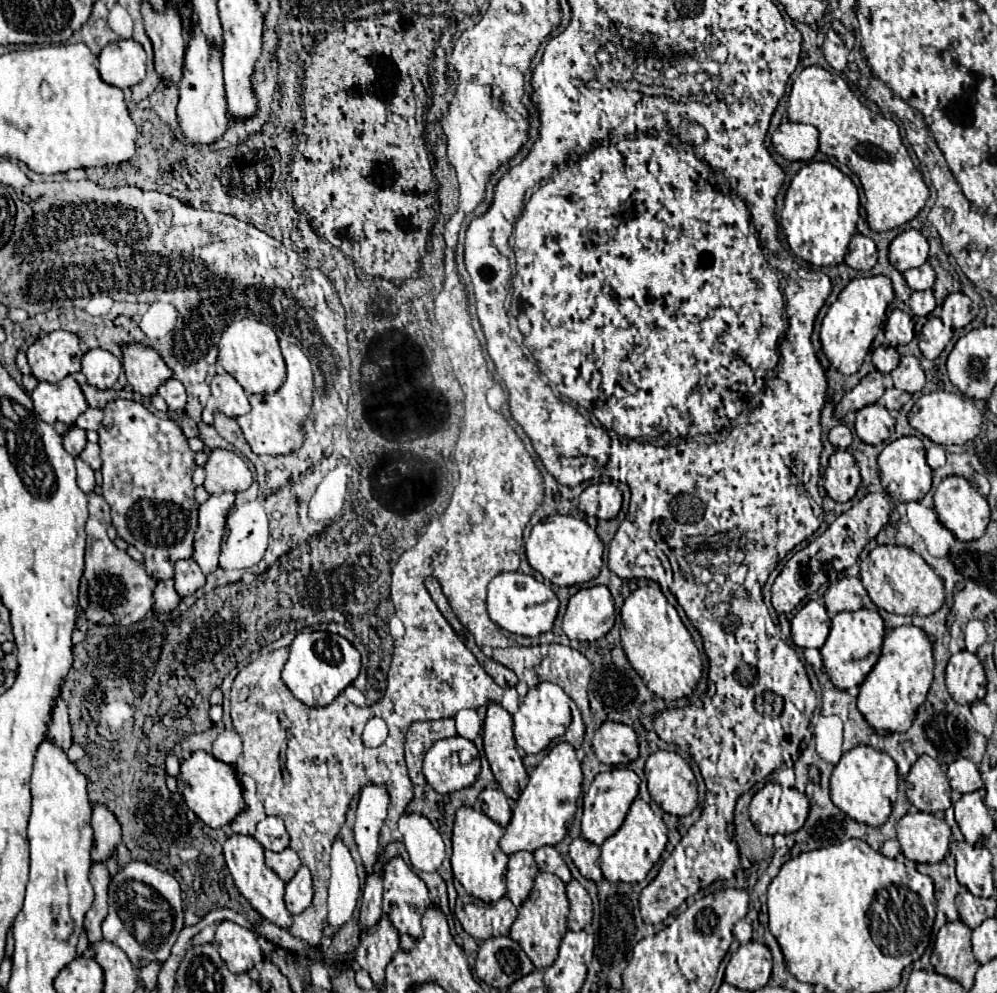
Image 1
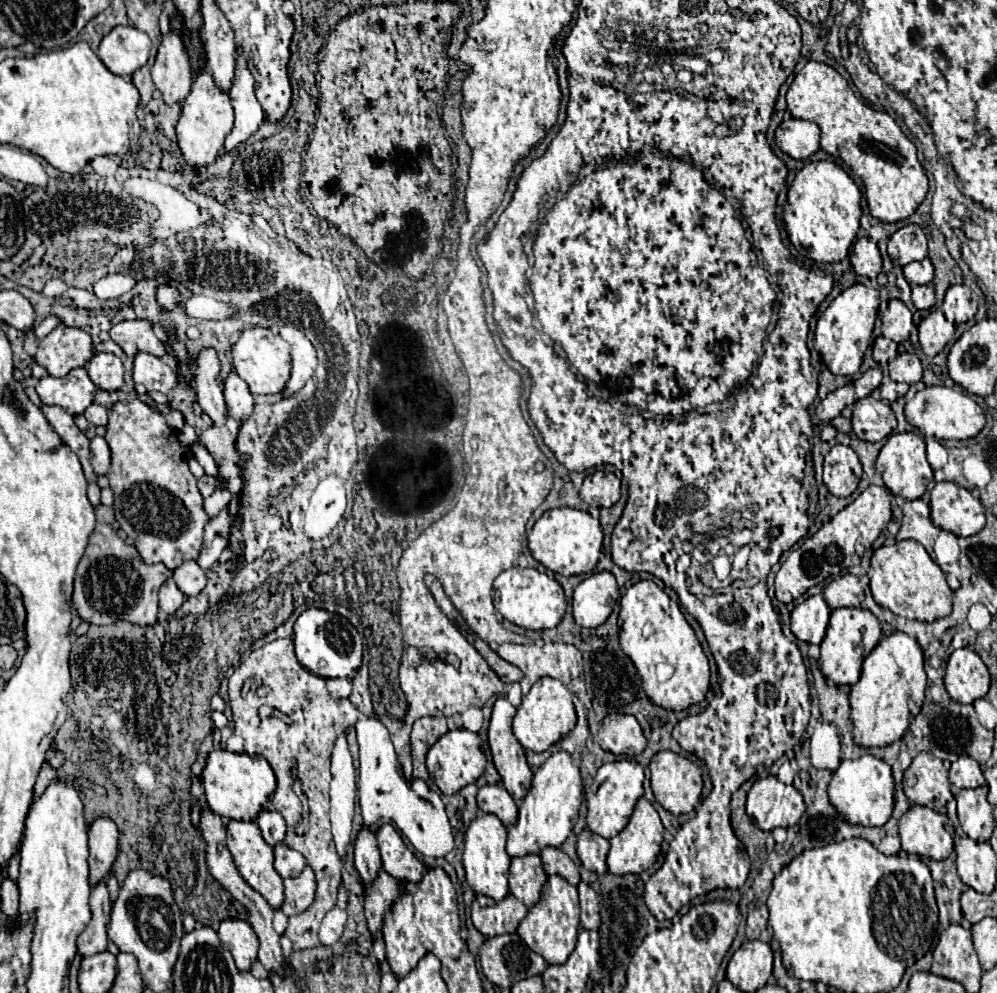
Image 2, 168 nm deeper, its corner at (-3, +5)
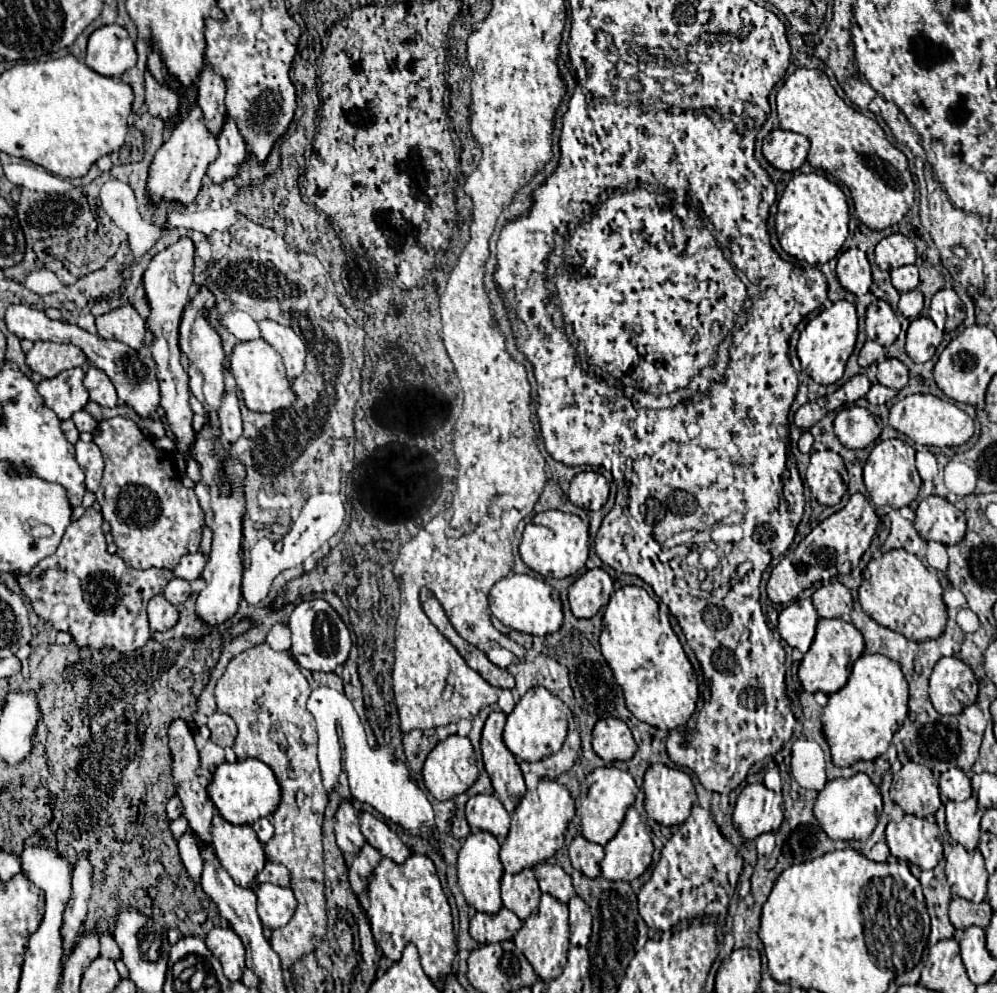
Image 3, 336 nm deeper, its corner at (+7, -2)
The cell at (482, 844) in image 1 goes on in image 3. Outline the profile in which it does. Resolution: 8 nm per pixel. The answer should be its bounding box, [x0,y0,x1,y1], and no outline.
[457,831,503,913]

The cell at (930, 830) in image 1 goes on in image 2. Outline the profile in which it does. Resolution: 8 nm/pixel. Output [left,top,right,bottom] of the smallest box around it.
[899,806,953,860]

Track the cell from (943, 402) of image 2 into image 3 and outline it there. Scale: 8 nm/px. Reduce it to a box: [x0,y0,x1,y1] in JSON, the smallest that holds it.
[889,395,975,447]

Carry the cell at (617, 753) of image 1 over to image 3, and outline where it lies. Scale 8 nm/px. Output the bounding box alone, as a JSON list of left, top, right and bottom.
[593,719,637,761]

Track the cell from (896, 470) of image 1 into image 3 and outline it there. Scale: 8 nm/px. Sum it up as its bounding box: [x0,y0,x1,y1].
[863,439,921,509]

